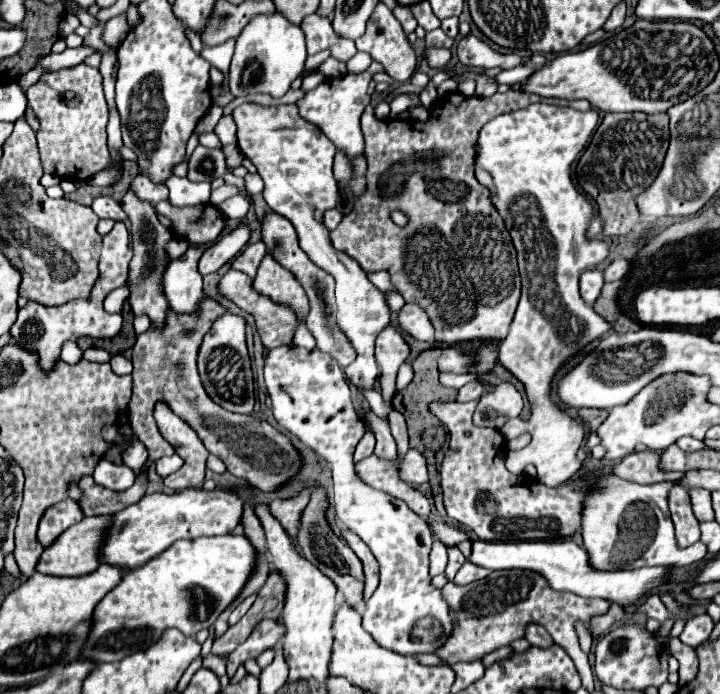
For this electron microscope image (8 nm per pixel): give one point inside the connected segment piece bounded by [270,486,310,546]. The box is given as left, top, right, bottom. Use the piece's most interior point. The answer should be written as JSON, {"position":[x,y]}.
{"position":[288,512]}

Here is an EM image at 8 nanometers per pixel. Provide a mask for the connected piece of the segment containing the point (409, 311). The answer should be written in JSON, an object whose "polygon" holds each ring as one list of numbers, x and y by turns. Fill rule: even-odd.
{"polygon":[[406,304,398,314,398,324,416,340,434,340,434,326,418,304]]}

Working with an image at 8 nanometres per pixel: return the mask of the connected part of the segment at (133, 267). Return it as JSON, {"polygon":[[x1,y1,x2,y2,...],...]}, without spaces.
{"polygon":[[128,190,128,194,124,196,122,210,130,216,130,234,132,234,132,246,134,246,134,258,130,262,130,276,128,276,128,284,130,284,128,302,136,316,148,314,156,326,164,326,168,302,162,292,164,290,162,288,162,272,164,272,164,264,166,264,164,246,172,238,170,230,158,222,156,210,150,204,144,204,142,200,136,200,136,196,132,196,132,190]]}

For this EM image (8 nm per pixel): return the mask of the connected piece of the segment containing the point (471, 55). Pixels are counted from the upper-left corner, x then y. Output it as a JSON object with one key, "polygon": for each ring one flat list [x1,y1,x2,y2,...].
{"polygon":[[468,34,464,38,460,38,456,42,456,50,458,50,458,58,464,66,474,66,474,68,494,68,494,66,502,66,502,68,516,68,524,62,528,62,530,58,520,56,516,52,512,54,500,54,494,52,486,42,478,40,476,36]]}

